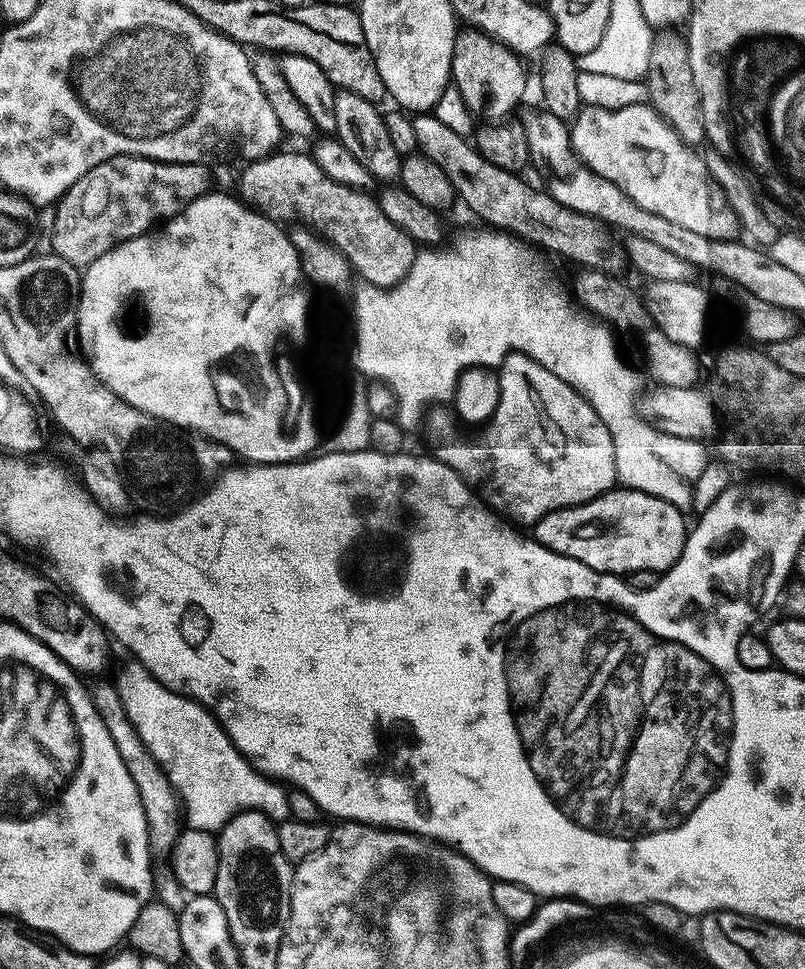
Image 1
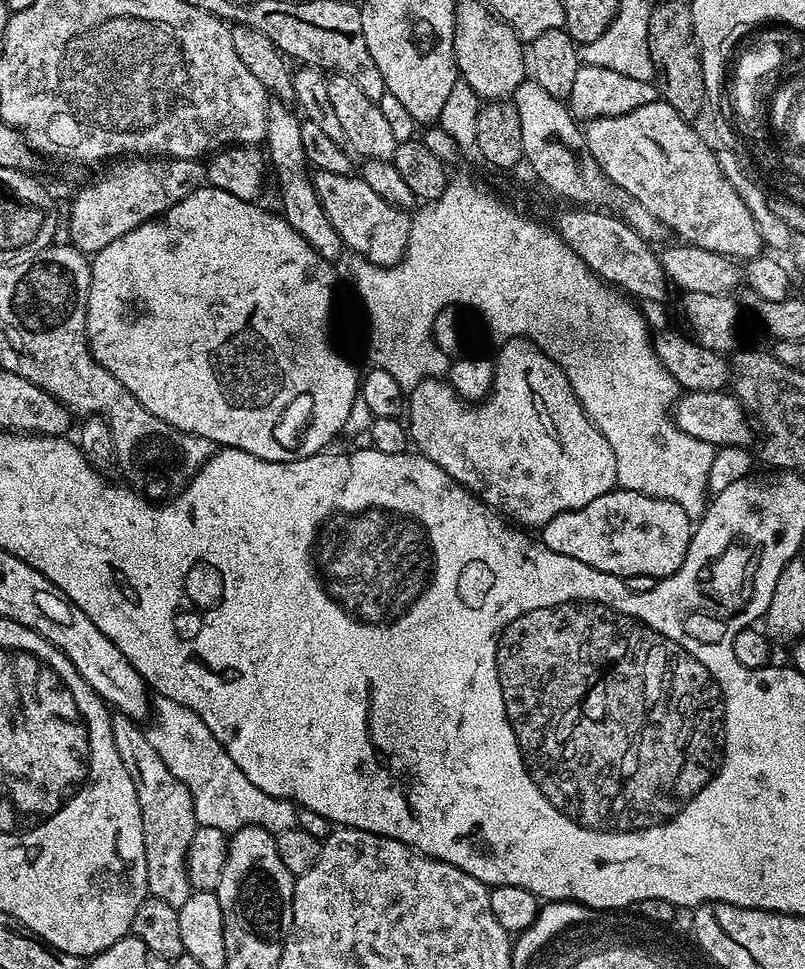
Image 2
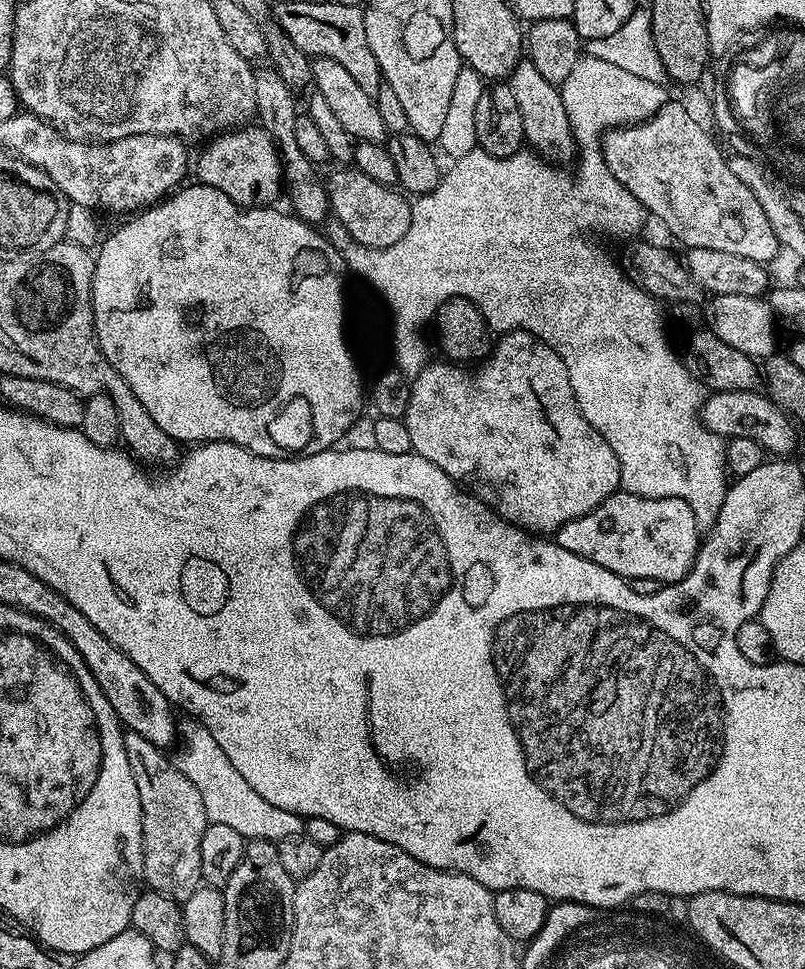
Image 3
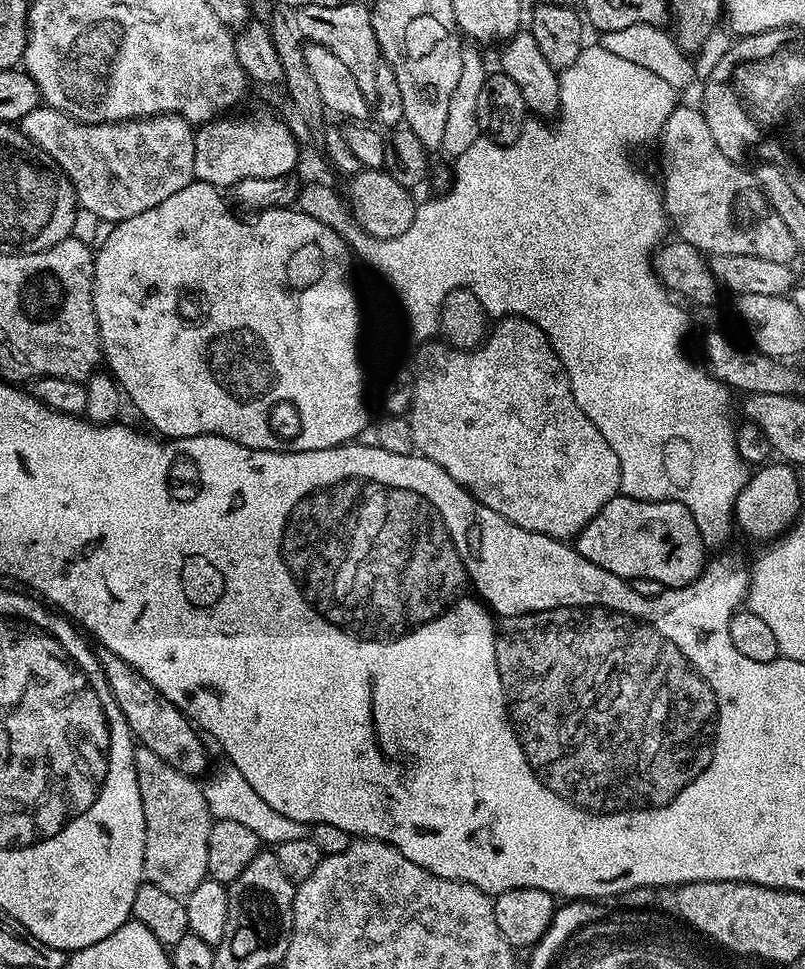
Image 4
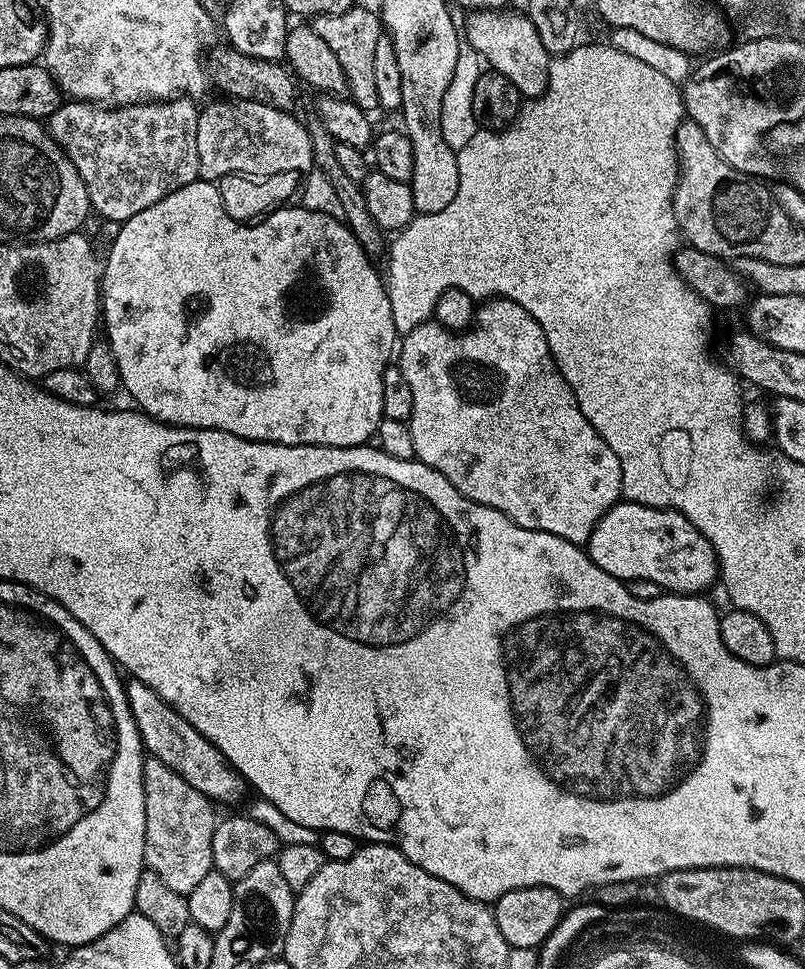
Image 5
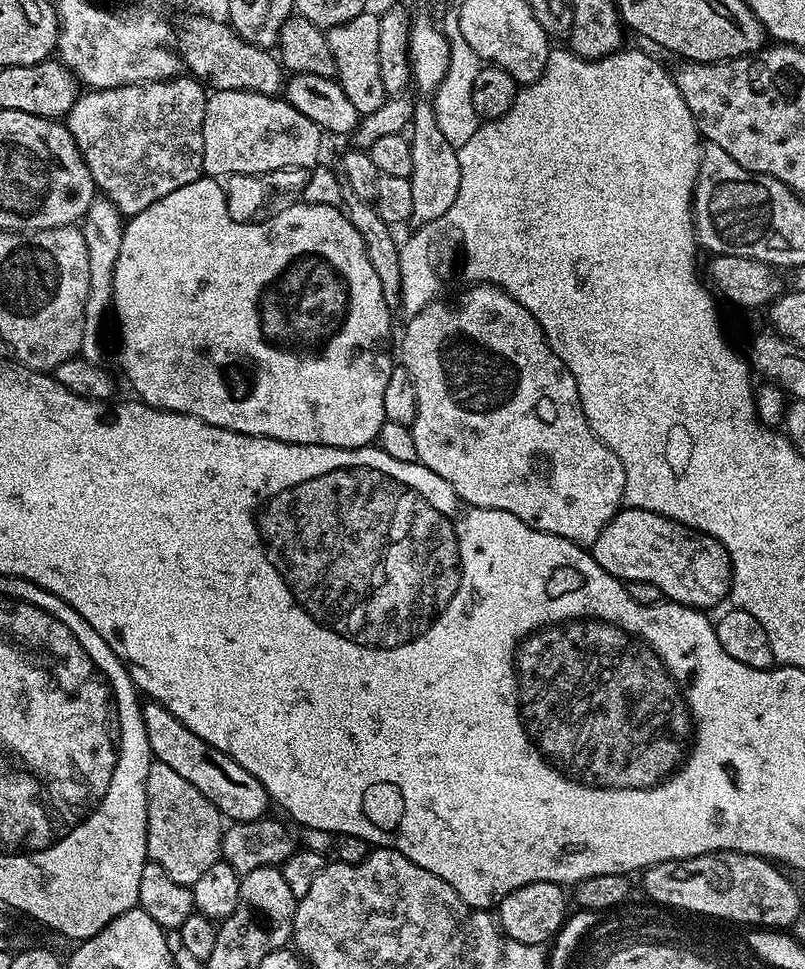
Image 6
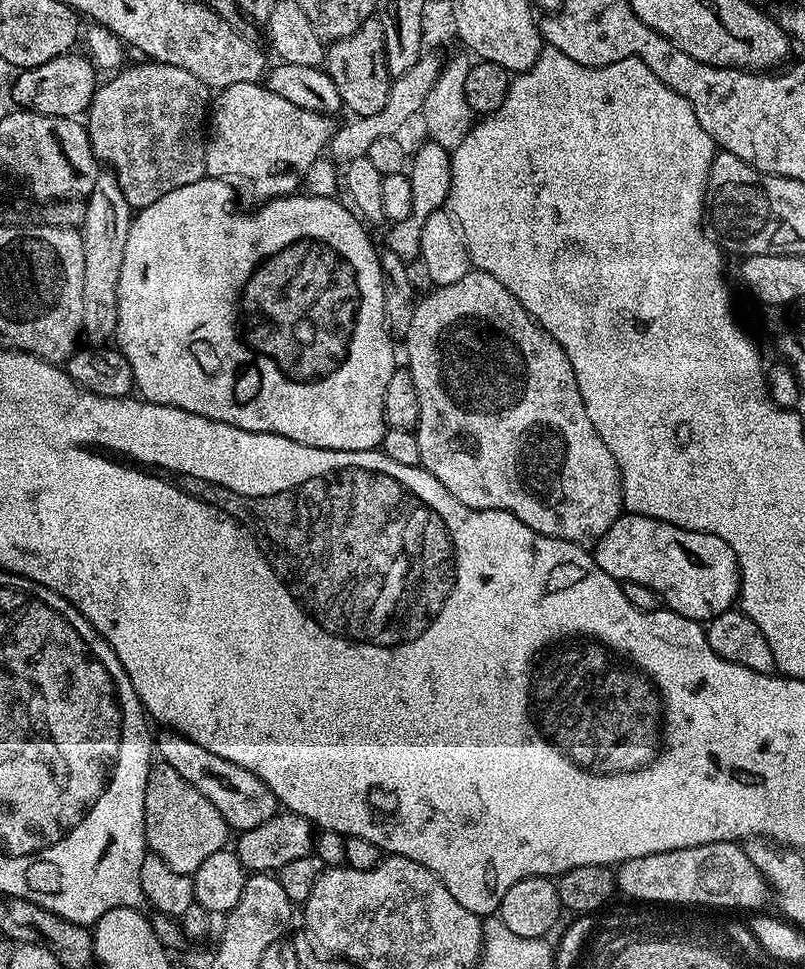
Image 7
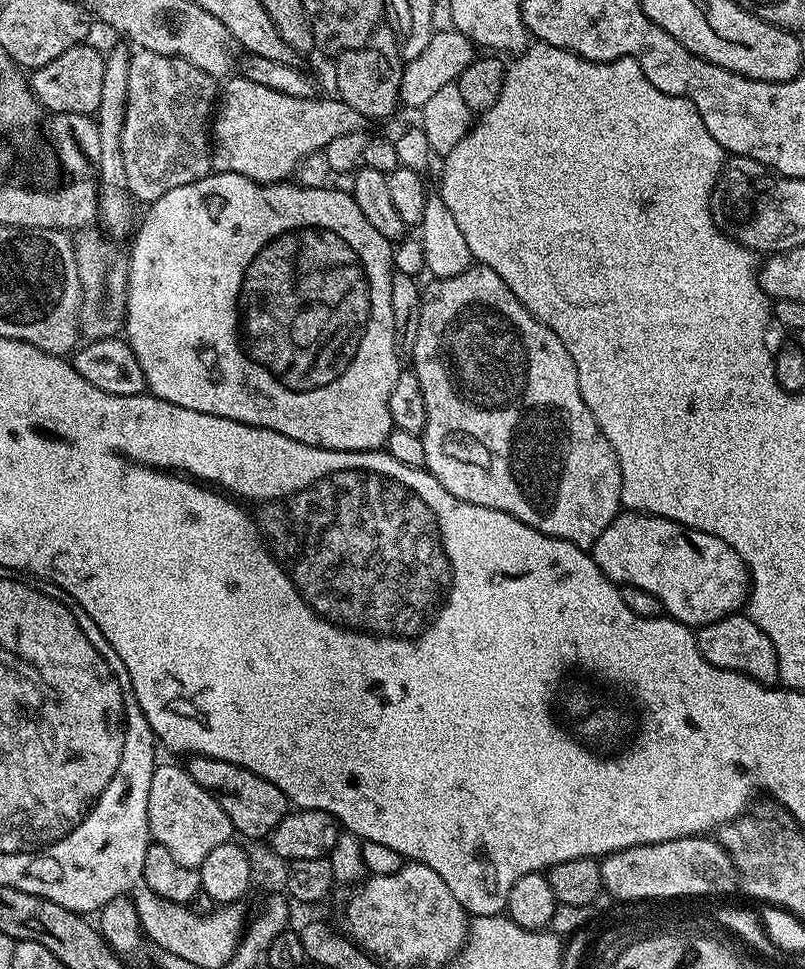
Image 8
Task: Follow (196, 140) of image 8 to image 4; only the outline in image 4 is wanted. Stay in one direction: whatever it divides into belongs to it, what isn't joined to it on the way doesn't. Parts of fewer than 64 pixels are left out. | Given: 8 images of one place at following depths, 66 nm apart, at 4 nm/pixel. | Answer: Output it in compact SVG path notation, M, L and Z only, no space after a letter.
M41 106L22 117L18 127L22 135L40 147L67 176L76 191L79 207L100 220L119 222L134 218L134 214L166 202L170 194L178 194L178 190L194 180L196 133L193 125L181 116L145 116L143 120L123 120L117 124L86 124L57 108Z

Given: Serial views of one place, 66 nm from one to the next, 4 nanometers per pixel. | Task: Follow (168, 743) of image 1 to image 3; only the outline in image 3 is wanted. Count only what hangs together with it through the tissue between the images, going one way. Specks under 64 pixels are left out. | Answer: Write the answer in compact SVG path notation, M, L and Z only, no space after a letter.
M186 720L180 726L180 752L176 757L177 768L197 787L202 795L209 823L231 826L246 840L264 840L276 843L293 834L304 833L305 819L292 811L281 810L271 806L260 794L238 773L230 763L230 758L222 751L205 727L199 721Z

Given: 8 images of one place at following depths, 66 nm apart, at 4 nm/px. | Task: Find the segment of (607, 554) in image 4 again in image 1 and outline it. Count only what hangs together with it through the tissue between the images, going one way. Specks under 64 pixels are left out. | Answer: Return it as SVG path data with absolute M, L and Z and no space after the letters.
M617 486L585 504L546 514L534 525L534 539L554 554L574 558L574 562L582 562L582 566L590 566L590 570L598 570L611 576L624 578L634 570L650 570L663 574L676 565L684 544L688 541L690 524L689 521L684 521L684 516L685 513L678 506L662 498L654 498L654 494L642 494L642 490Z

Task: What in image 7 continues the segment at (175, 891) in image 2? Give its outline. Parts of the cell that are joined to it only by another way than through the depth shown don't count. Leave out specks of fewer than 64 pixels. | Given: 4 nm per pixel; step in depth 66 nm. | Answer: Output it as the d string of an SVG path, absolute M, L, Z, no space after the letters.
M163 762L153 763L148 771L144 799L144 842L151 855L163 858L170 870L191 876L210 854L229 843L228 835L230 829L222 814L218 814L218 810L178 774L178 770Z

